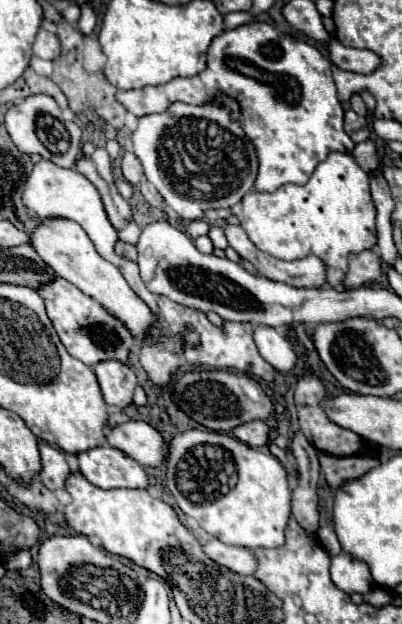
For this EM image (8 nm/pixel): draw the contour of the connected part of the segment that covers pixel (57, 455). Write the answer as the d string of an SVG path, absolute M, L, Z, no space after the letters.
M42 440L38 444L40 444L40 456L42 456L42 472L38 474L38 478L50 490L64 488L66 478L72 474L70 466L64 458L64 452Z

